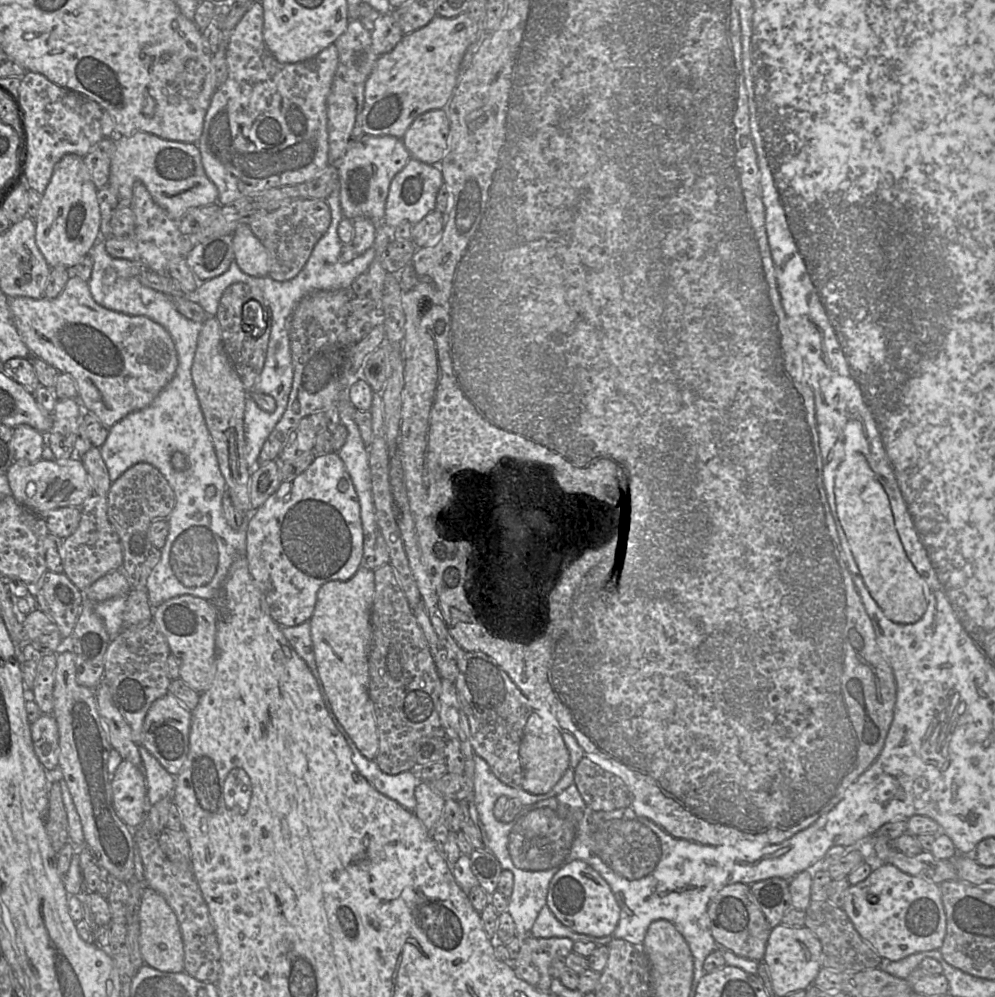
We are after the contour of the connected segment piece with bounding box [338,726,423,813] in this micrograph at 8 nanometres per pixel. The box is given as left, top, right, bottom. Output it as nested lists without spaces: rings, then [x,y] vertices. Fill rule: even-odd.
[[[342,726],[338,729],[347,742],[352,761],[358,772],[381,794],[396,801],[403,808],[414,813],[416,808],[415,789],[421,781],[413,771],[390,775],[380,770],[377,763],[361,754],[349,734]]]

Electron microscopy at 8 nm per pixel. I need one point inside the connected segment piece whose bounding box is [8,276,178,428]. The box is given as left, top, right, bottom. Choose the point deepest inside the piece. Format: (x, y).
(120, 363)

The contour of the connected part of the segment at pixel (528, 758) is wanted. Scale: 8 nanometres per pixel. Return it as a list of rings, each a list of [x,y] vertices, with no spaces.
[[[533,712],[525,725],[520,745],[520,758],[524,770],[521,788],[532,794],[549,792],[569,767],[569,751],[562,737],[562,729],[549,715]]]

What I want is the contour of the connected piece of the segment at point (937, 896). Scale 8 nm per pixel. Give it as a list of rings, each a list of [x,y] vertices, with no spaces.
[[[889,863],[879,865],[865,880],[850,885],[843,909],[860,936],[883,960],[899,961],[917,952],[939,950],[946,934],[946,916],[939,884],[904,873]]]

